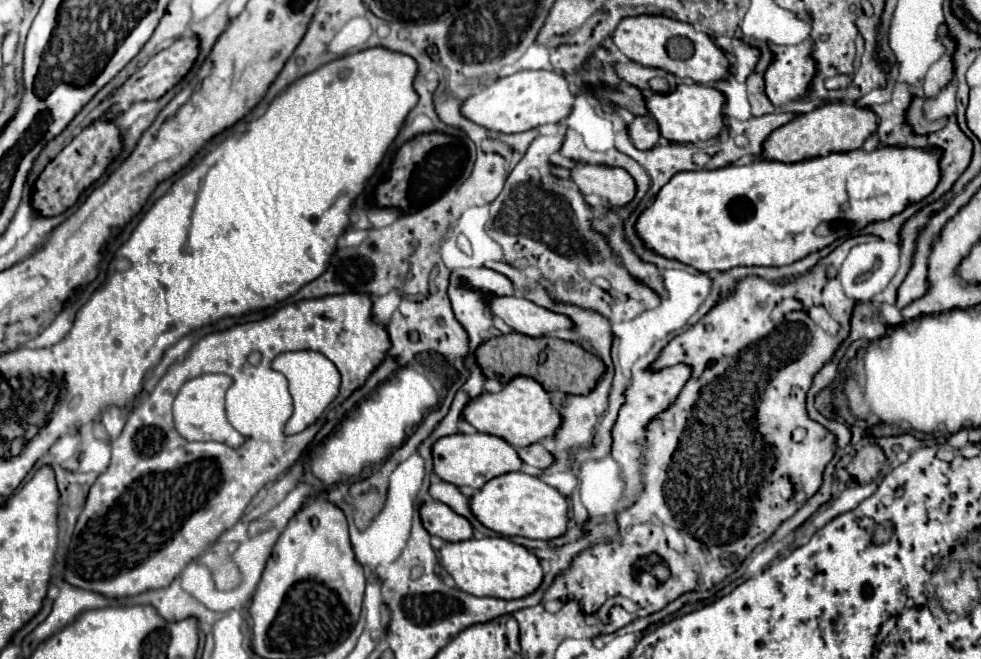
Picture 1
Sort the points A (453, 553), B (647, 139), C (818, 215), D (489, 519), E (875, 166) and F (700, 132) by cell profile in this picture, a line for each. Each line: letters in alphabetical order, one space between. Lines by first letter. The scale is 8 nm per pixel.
A
B
C E
D
F

